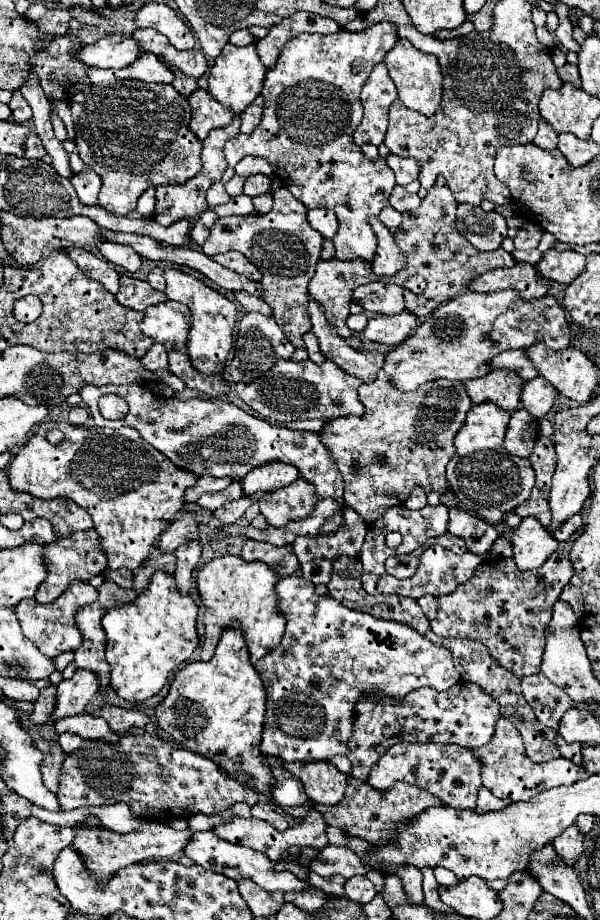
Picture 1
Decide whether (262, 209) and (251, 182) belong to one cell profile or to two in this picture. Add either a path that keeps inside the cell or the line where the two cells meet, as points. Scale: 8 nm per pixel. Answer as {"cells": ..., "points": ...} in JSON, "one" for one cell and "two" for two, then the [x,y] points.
{"cells":"two","points":[[253,198],[257,197],[258,195],[265,195],[271,193]]}

